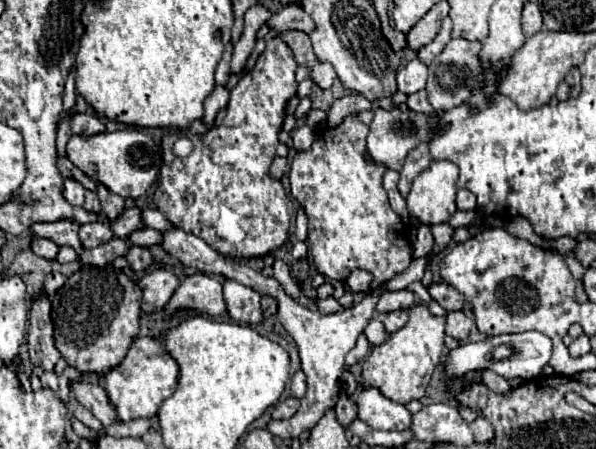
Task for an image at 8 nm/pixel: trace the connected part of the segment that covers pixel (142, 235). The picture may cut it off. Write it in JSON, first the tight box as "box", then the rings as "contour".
{"box":[130,228,162,246],"contour":[[[154,228],[136,230],[136,232],[130,236],[130,242],[132,242],[132,244],[138,244],[138,246],[152,246],[152,244],[162,244],[162,232],[154,230]]]}

